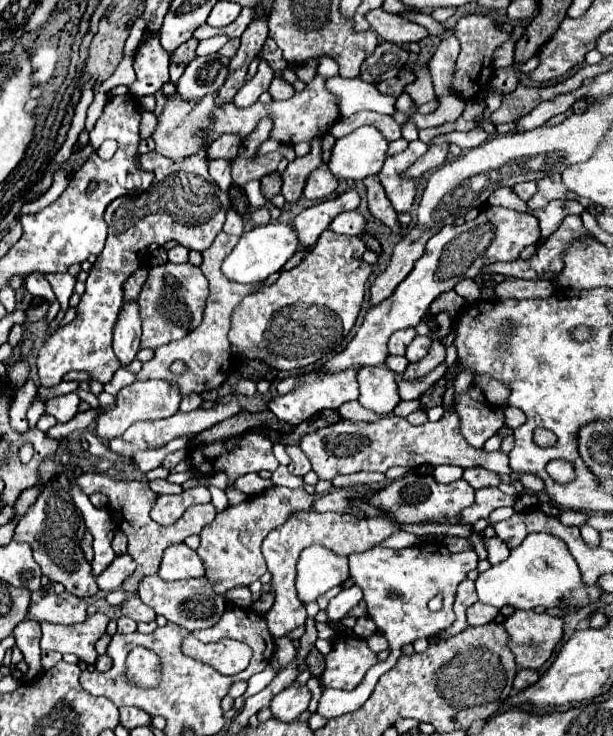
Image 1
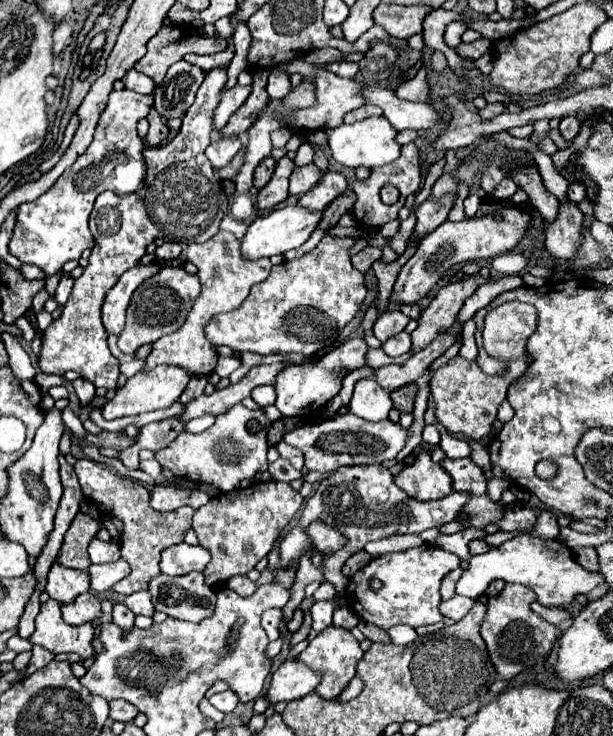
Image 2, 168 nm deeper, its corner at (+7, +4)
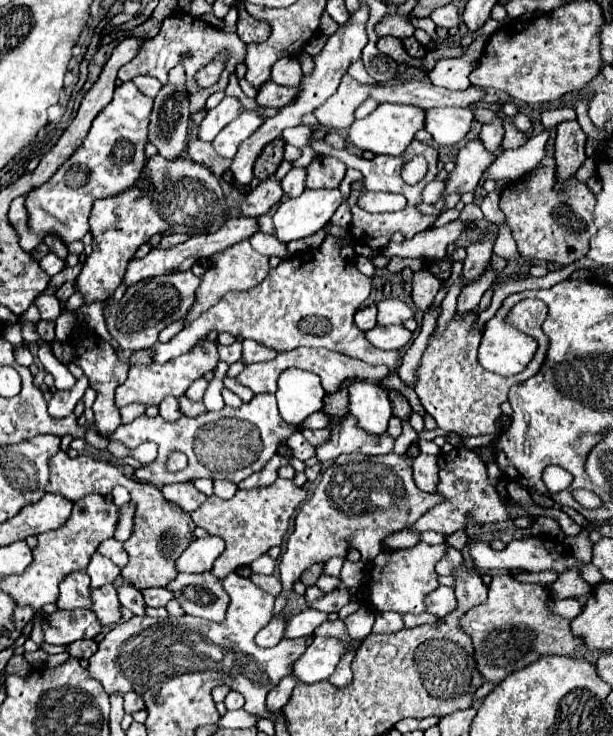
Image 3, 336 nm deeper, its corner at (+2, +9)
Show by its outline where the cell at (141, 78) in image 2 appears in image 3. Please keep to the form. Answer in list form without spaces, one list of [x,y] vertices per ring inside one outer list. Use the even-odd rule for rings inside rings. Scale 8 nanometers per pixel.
[[[137,76],[137,78],[133,80],[133,84],[135,84],[145,96],[151,96],[151,98],[155,98],[155,94],[157,94],[159,88],[161,88],[161,82],[159,82],[157,78],[151,78],[151,76]]]

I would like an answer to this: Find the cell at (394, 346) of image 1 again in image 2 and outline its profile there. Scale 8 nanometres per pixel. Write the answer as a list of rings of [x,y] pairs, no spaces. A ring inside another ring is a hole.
[[[386,311],[378,315],[378,321],[374,323],[374,335],[380,341],[386,341],[388,337],[394,337],[396,333],[404,331],[404,327],[410,323],[410,317],[406,317],[402,311]]]

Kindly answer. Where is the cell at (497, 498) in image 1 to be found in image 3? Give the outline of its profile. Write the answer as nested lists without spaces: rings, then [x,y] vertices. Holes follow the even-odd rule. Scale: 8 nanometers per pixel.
[[[395,452],[385,456],[339,456],[321,474],[315,490],[295,518],[295,530],[289,536],[287,550],[279,562],[279,580],[283,590],[275,598],[273,614],[285,610],[293,584],[309,566],[327,562],[335,556],[345,560],[351,548],[361,552],[363,562],[369,562],[381,552],[381,540],[387,534],[409,528],[409,524],[415,524],[437,504],[441,504],[441,496],[421,492],[411,478],[411,466]]]

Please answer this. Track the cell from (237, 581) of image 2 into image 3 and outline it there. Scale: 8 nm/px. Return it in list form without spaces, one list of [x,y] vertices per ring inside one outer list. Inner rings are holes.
[[[251,574],[251,582],[263,590],[267,590],[269,594],[277,596],[281,592],[281,582],[277,576],[263,576],[263,574]]]

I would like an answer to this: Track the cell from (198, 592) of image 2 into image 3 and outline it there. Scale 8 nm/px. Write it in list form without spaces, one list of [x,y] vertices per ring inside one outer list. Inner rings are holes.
[[[211,572],[177,574],[177,578],[167,584],[167,588],[173,592],[173,598],[183,606],[185,614],[207,618],[207,620],[215,620],[215,622],[221,622],[225,618],[229,596],[225,594],[225,590],[221,588],[221,582]]]

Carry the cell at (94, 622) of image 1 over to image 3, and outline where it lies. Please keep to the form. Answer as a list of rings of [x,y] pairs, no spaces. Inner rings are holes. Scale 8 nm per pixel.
[[[55,610],[41,620],[45,642],[53,646],[69,646],[81,638],[95,638],[101,630],[95,614],[91,610]]]

